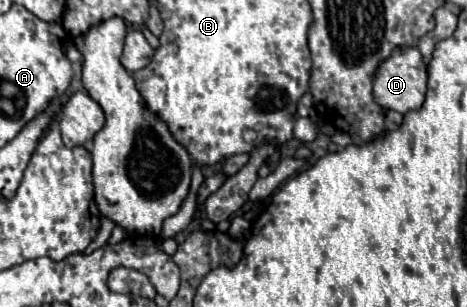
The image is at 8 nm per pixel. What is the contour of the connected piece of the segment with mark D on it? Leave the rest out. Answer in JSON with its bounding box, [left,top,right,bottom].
[374,46,426,114]

